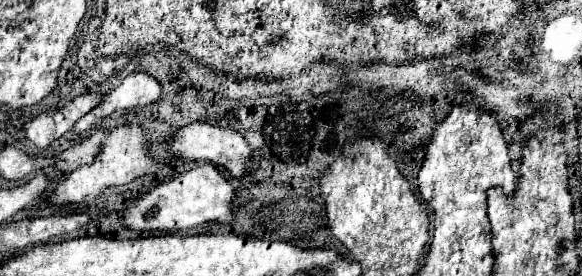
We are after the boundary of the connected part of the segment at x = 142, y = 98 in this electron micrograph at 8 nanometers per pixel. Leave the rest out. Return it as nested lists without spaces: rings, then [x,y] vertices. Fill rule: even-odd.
[[[132,73],[125,77],[120,87],[116,87],[110,93],[110,97],[104,99],[92,113],[98,119],[104,119],[114,111],[158,103],[160,99],[162,99],[162,85],[154,77],[146,73]]]

